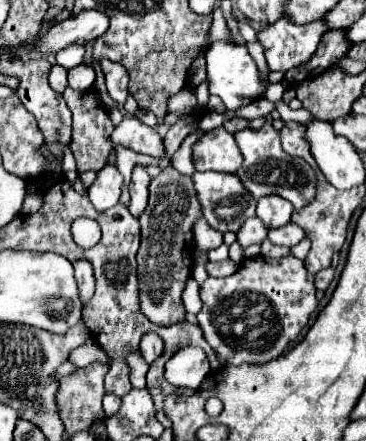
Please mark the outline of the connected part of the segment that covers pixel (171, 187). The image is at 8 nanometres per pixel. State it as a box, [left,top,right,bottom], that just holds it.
[137,168,201,326]

